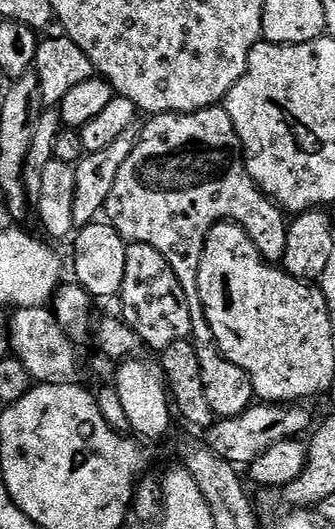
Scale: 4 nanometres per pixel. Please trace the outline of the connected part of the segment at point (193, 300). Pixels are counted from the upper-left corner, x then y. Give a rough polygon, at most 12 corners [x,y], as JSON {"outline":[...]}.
{"outline":[[223,106],[141,128],[104,219],[167,258],[214,417],[254,403],[199,298],[207,234],[232,222],[284,261],[287,216]]}

